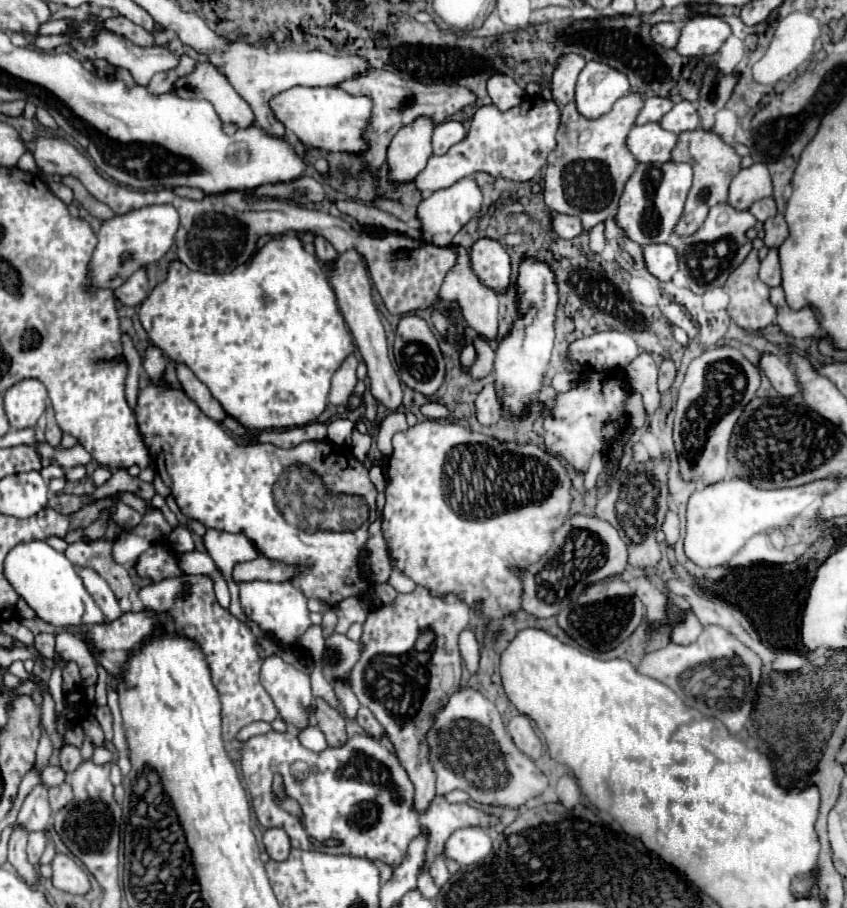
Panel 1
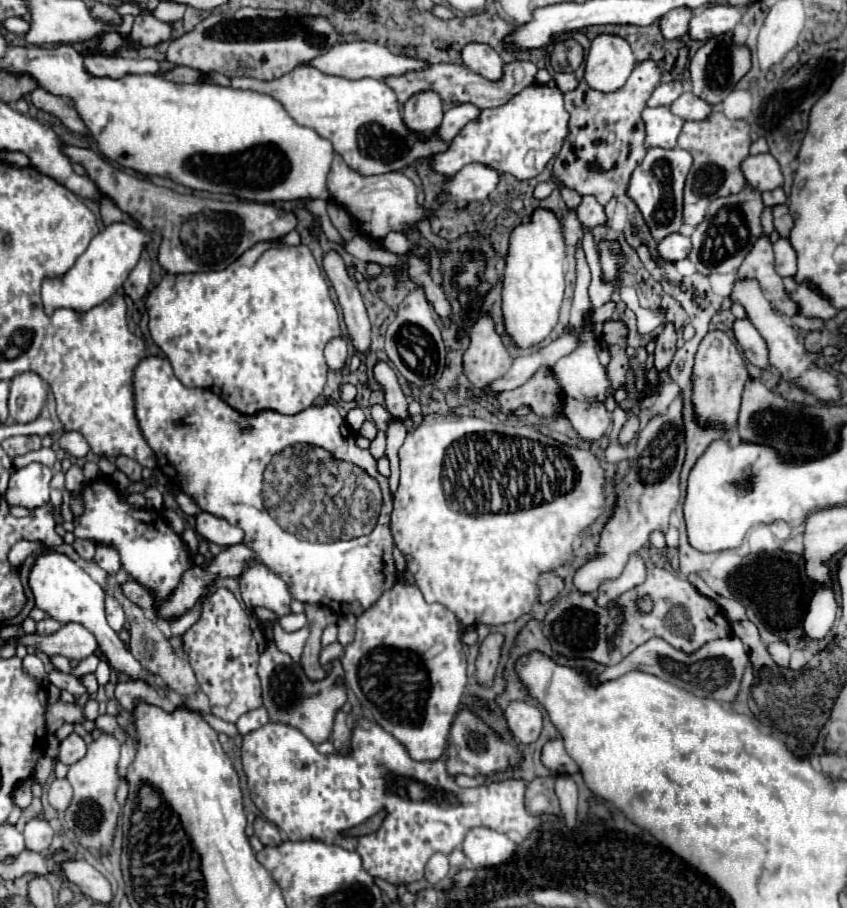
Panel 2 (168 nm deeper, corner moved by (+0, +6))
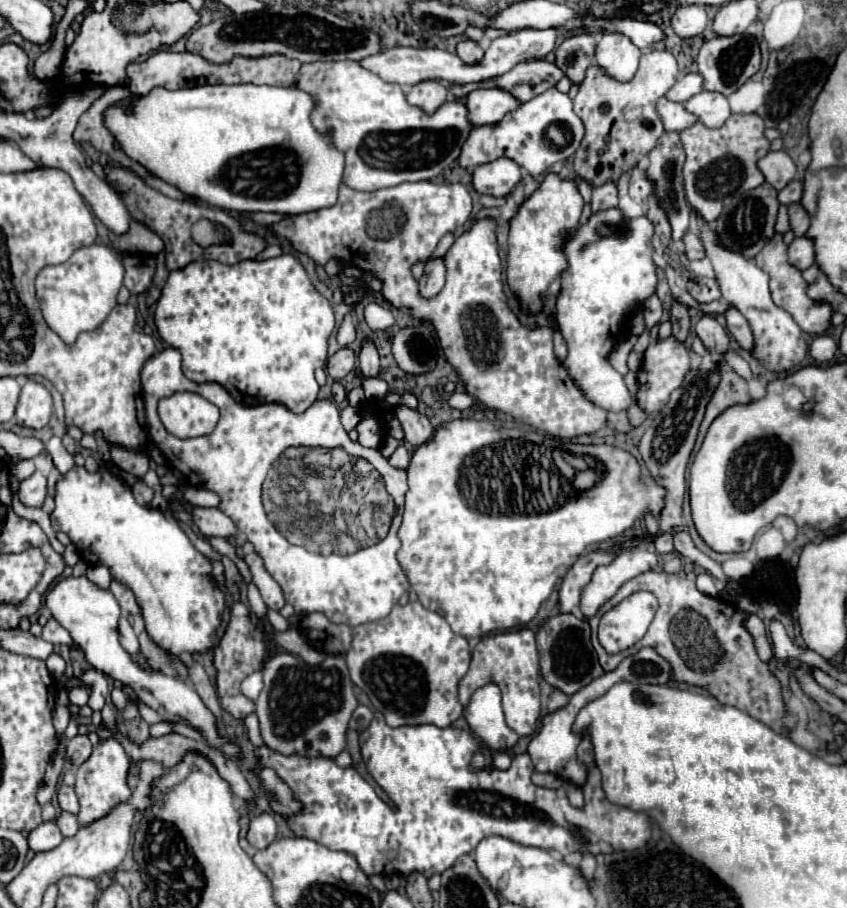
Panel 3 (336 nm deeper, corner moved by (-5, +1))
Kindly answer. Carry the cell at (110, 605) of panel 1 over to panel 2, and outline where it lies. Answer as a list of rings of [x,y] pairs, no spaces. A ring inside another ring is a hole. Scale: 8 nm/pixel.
[[[106,597],[106,615],[108,615],[108,623],[110,627],[120,633],[124,629],[124,623],[126,623],[126,617],[124,617],[124,611],[120,607],[120,603],[114,599],[114,597]]]

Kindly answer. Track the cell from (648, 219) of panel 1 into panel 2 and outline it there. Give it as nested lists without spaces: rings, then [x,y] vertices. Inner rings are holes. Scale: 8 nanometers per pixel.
[[[650,147],[642,163],[634,169],[630,177],[630,187],[628,195],[632,201],[638,205],[642,211],[652,237],[656,241],[662,241],[670,233],[676,233],[682,227],[682,189],[686,175],[692,167],[692,155],[680,147],[674,149],[660,149],[660,147]]]

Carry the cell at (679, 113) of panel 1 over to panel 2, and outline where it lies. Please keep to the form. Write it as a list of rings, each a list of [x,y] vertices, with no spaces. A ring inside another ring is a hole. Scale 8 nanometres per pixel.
[[[682,93],[672,105],[670,111],[678,117],[682,117],[684,121],[700,121],[706,119],[712,111],[712,105],[706,103],[704,99],[696,97],[694,93]]]

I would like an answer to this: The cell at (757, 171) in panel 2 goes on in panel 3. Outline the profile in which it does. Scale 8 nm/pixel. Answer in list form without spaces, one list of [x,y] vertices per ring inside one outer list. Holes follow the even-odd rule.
[[[769,152],[759,160],[759,170],[775,190],[783,190],[795,178],[795,164],[787,152]]]

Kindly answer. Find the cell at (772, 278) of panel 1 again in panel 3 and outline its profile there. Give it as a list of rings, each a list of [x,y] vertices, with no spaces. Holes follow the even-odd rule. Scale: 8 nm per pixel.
[[[805,236],[795,238],[789,244],[789,260],[791,264],[795,264],[795,268],[799,268],[801,272],[807,270],[813,262],[815,262],[815,250],[813,250],[813,242]]]

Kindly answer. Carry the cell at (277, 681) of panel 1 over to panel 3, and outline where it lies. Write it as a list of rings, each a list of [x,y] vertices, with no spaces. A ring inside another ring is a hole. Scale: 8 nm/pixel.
[[[289,652],[273,654],[265,662],[263,680],[265,686],[255,702],[255,712],[259,716],[263,742],[271,750],[335,758],[345,748],[345,732],[357,708],[357,698],[343,654],[329,654],[321,666],[309,666]]]

